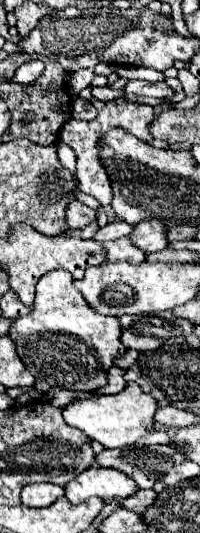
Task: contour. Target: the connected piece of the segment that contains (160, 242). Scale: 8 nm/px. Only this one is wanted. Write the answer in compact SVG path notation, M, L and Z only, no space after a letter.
M150 218L150 220L144 220L136 226L136 230L132 232L132 242L144 250L146 254L150 252L162 252L162 250L168 250L170 246L170 240L168 240L168 228L156 220L156 218Z

